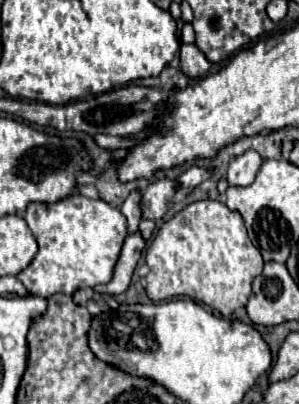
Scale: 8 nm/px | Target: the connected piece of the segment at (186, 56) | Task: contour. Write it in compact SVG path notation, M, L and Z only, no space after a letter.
M182 44L180 46L180 64L182 64L182 72L186 76L192 76L192 78L204 76L210 68L210 62L196 48L196 44Z

